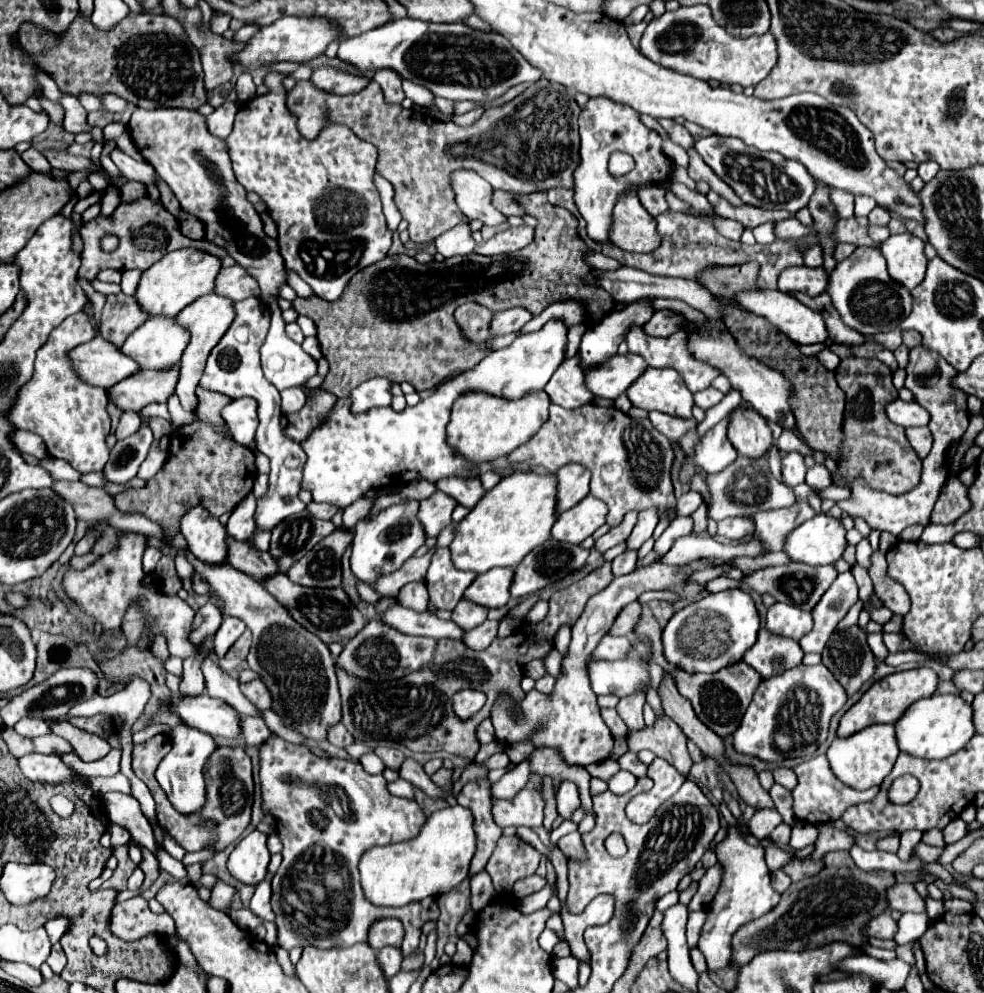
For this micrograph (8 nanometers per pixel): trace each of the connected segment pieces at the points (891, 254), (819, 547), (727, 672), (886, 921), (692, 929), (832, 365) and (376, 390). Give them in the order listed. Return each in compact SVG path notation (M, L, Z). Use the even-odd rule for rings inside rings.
M911 233L891 235L879 245L883 257L887 259L889 275L907 289L917 287L925 277L927 257L923 247L925 243Z
M819 513L785 537L783 551L791 561L801 561L807 565L829 565L843 555L845 547L847 539L841 521Z
M657 641L657 655L653 655L653 661L659 663L665 671L671 671L673 679L677 681L677 691L691 701L693 711L701 719L701 723L705 723L713 733L717 733L723 739L739 727L741 717L745 715L745 711L747 711L747 707L753 699L753 693L755 693L757 685L761 683L761 675L743 661L733 663L733 665L729 665L729 667L717 671L717 673L711 673L711 675L705 675L705 673L693 673L691 675L691 673L679 669L679 667L671 665L665 659L661 641Z
M883 911L867 921L863 927L863 935L879 937L879 939L893 939L897 933L897 921L891 917L889 911Z
M705 911L689 913L689 921L687 921L687 943L689 943L689 947L695 947L697 945L699 933L701 933L701 927L703 927L705 919L707 919Z
M823 349L823 351L817 355L817 359L819 359L827 369L831 369L831 371L835 371L835 369L837 369L839 359L837 359L837 355L835 355L831 349Z
M369 379L355 387L349 395L351 399L351 413L365 413L373 407L385 407L391 403L389 393L391 383L387 379Z

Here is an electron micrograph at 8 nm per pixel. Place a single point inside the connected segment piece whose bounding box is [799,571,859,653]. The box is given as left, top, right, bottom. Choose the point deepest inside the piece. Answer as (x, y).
(842, 595)

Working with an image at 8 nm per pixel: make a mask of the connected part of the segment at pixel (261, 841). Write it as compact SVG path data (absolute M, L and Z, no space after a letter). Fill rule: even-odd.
M253 831L245 839L241 839L239 845L231 851L227 869L237 881L245 885L257 885L265 879L269 865L269 851L265 841L265 833Z

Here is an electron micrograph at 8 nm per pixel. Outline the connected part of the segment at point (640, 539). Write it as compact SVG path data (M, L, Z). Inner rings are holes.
M641 511L635 529L631 531L631 535L625 541L627 551L639 551L639 547L653 535L653 529L655 529L657 521L659 521L657 511Z

